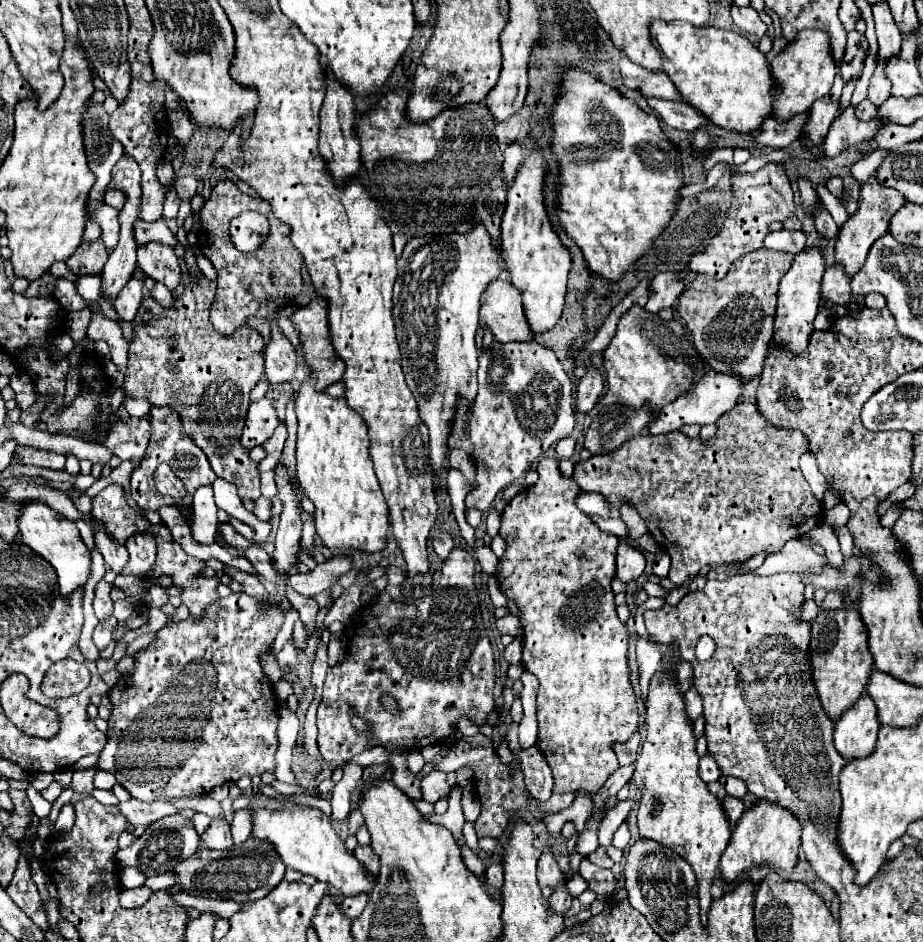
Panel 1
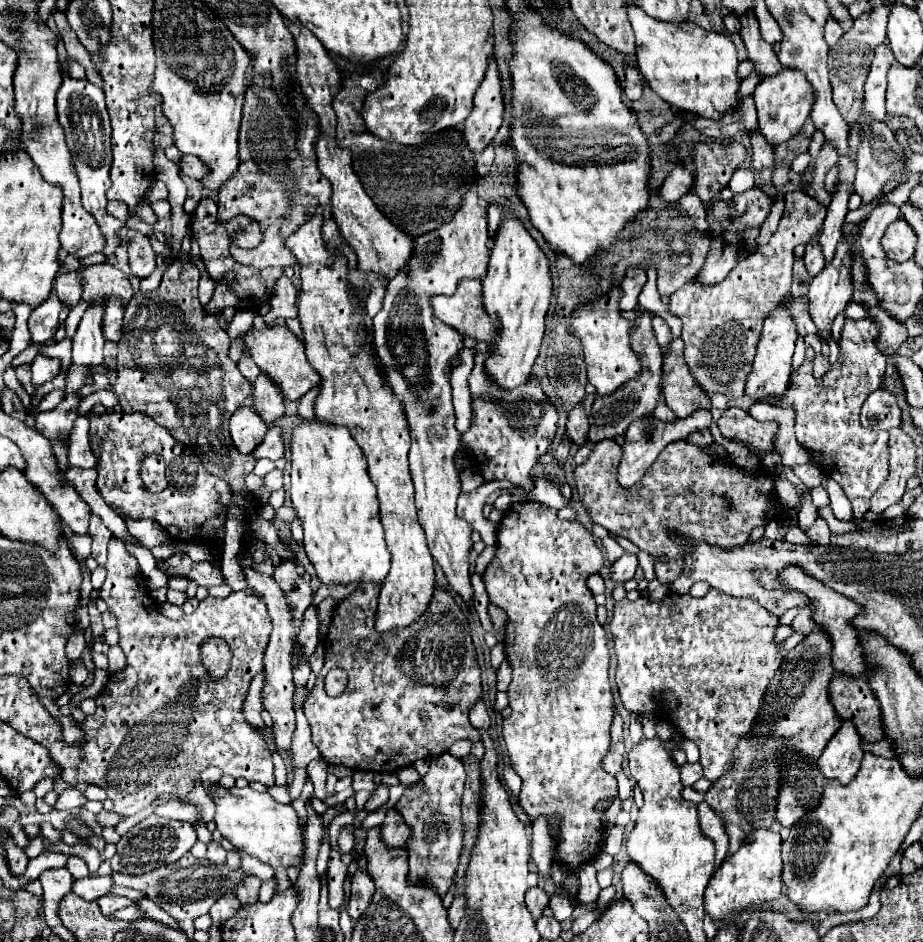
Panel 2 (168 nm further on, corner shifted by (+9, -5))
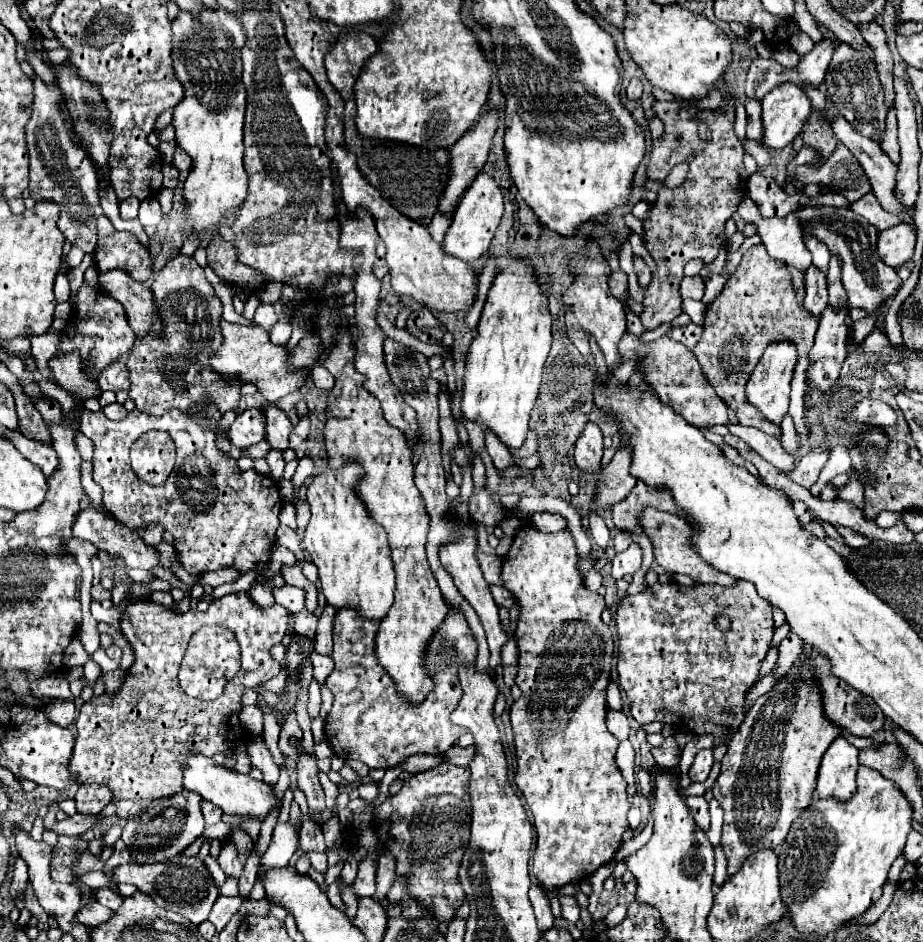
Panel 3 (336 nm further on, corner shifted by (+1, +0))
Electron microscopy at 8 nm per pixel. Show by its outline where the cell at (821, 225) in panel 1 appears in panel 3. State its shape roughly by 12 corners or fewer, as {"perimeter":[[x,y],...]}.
{"perimeter":[[806,269],[804,307],[820,317],[828,305],[826,275]]}

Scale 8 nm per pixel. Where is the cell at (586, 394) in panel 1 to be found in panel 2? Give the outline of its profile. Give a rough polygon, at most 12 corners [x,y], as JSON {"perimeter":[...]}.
{"perimeter":[[582,406],[568,414],[566,436],[584,446],[588,442],[588,418]]}

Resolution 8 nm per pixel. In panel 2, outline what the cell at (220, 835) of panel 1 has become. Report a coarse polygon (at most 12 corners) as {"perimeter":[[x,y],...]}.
{"perimeter":[[218,842],[208,844],[206,858],[212,864],[226,862],[226,850]]}

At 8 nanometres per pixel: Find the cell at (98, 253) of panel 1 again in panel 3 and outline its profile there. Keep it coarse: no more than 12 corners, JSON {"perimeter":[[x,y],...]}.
{"perimeter":[[120,269],[100,289],[124,305],[136,335],[162,331],[152,293]]}

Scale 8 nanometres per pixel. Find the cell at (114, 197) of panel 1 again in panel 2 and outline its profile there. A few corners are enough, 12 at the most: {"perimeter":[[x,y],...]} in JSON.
{"perimeter":[[108,202],[108,214],[126,222],[128,206],[124,202]]}

